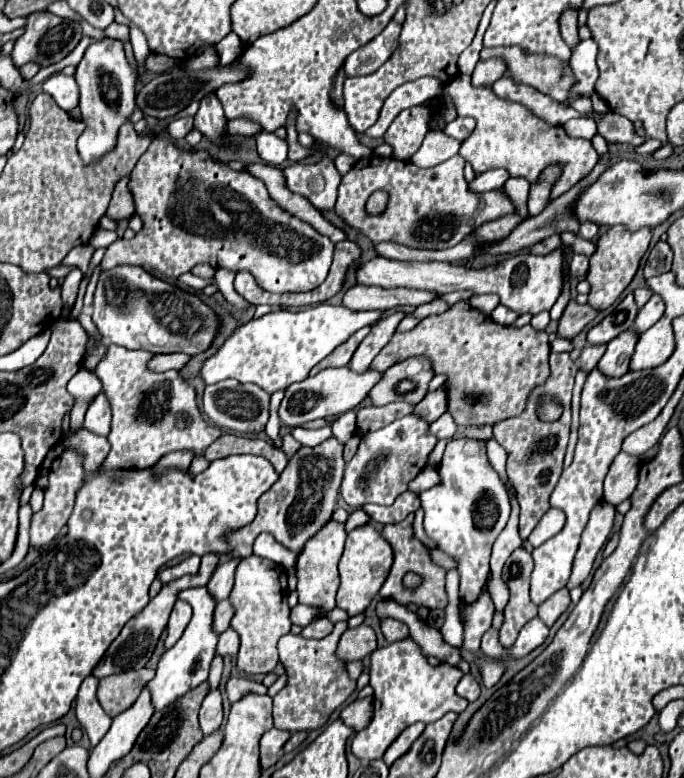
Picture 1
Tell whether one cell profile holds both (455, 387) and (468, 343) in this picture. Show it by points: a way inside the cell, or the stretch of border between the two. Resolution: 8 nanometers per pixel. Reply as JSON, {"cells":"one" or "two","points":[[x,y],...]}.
{"cells":"one","points":[[470,365]]}

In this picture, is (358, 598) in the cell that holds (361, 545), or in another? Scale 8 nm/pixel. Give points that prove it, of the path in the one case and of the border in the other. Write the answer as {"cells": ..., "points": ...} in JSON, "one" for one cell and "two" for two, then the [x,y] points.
{"cells":"one","points":[[352,552],[353,567]]}

